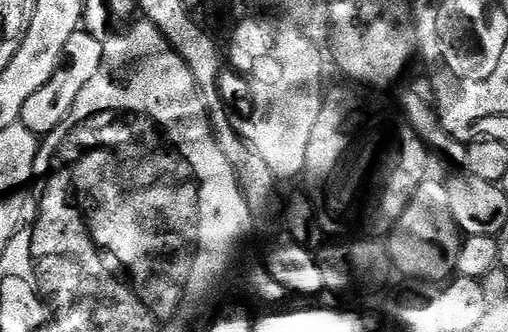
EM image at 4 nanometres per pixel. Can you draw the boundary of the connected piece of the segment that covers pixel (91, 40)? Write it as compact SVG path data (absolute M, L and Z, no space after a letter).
M82 28L77 29L74 34L70 34L62 48L60 67L44 86L34 90L34 94L30 94L30 98L26 98L26 104L20 111L19 123L24 124L26 130L30 130L38 138L47 136L50 130L54 130L54 126L58 126L58 122L62 122L62 118L66 118L66 114L82 90L82 86L86 86L86 82L98 70L103 57L104 40L101 37L90 35Z

